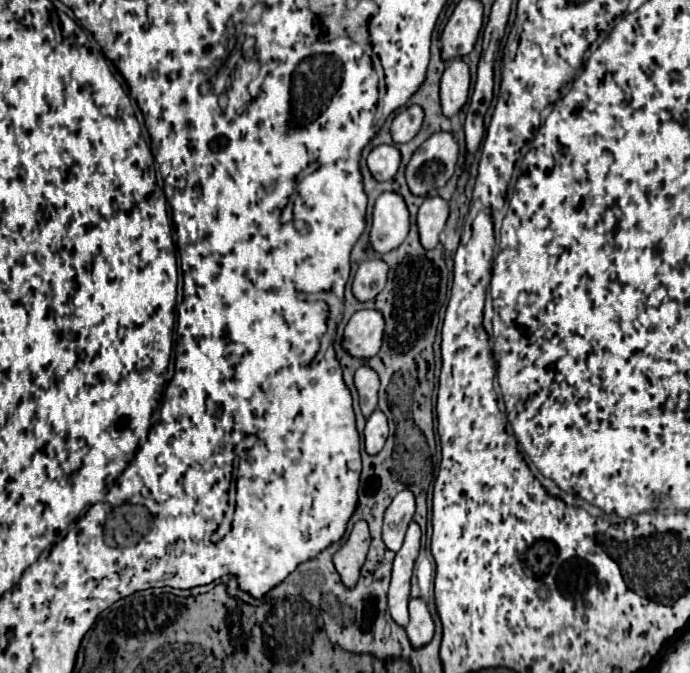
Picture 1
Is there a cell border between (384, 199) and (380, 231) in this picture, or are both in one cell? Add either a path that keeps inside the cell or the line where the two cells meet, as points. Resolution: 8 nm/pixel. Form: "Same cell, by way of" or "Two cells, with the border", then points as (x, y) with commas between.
Same cell, by way of (387, 216)

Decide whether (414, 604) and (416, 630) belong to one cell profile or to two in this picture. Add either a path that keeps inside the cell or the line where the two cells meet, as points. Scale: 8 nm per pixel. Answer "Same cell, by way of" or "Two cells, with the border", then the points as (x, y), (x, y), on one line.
Same cell, by way of (417, 619)

